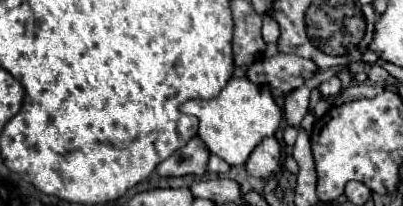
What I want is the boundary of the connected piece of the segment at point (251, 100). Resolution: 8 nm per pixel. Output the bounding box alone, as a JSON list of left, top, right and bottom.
[181,76,283,166]

